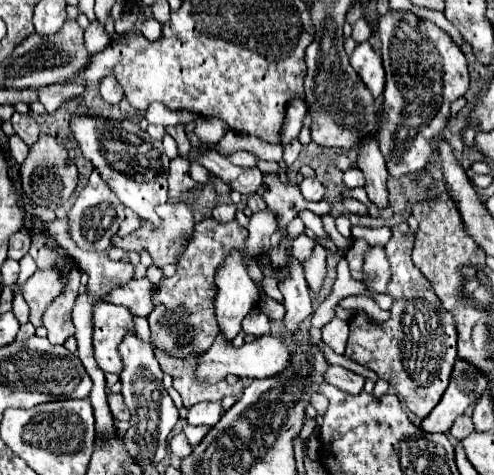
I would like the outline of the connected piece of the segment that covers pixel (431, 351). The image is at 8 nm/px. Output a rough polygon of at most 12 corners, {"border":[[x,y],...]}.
{"border":[[408,224],[384,248],[390,318],[348,320],[344,356],[416,416],[456,362],[454,316],[410,260]]}

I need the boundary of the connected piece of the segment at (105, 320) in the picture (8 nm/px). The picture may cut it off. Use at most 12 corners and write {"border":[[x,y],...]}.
{"border":[[94,306],[94,358],[122,372],[118,346],[134,332],[126,306]]}

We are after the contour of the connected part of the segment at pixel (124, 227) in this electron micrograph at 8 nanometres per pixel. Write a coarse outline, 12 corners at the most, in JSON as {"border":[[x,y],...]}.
{"border":[[125,208],[117,234],[128,235],[140,227],[141,218]]}

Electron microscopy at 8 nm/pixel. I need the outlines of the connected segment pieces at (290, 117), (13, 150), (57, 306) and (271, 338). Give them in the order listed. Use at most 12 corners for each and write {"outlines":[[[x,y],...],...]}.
{"outlines":[[[302,98],[290,100],[282,126],[282,144],[298,138],[308,108]],[[14,134],[10,136],[10,154],[22,164],[28,146]],[[66,288],[44,312],[52,344],[74,334],[70,312],[76,288]],[[220,332],[198,380],[274,378],[290,368],[284,334],[236,348]]]}

